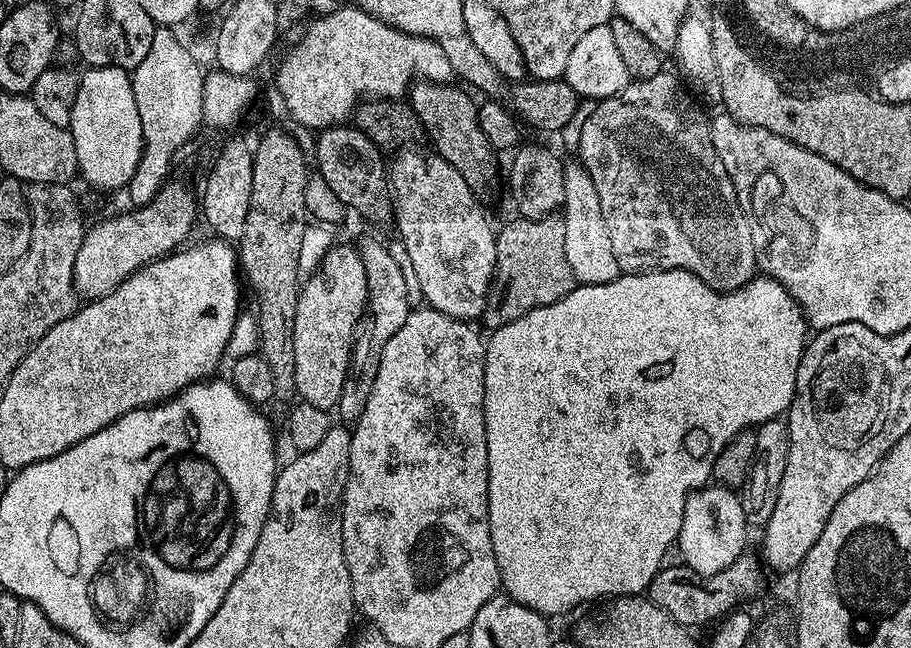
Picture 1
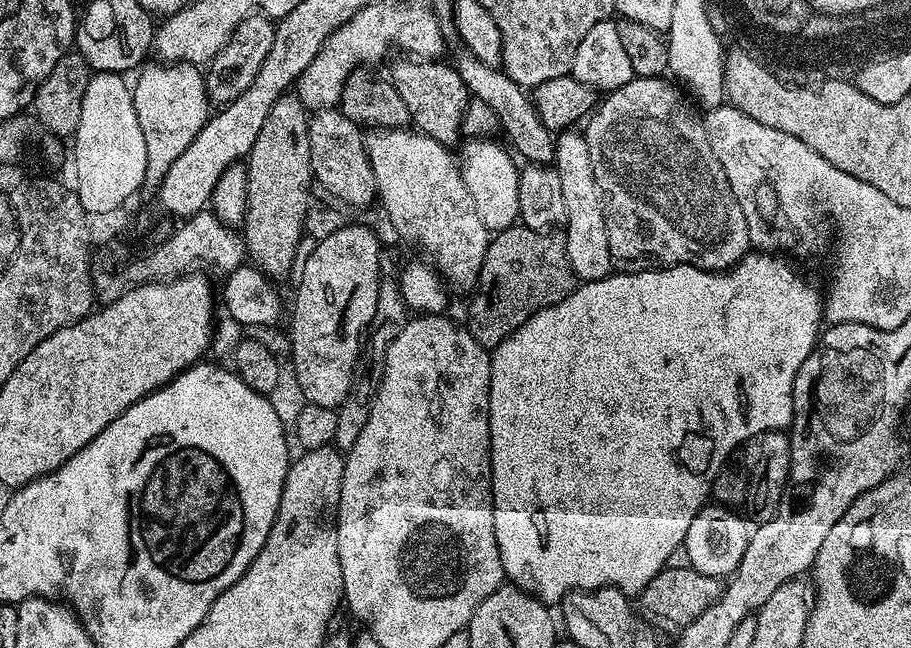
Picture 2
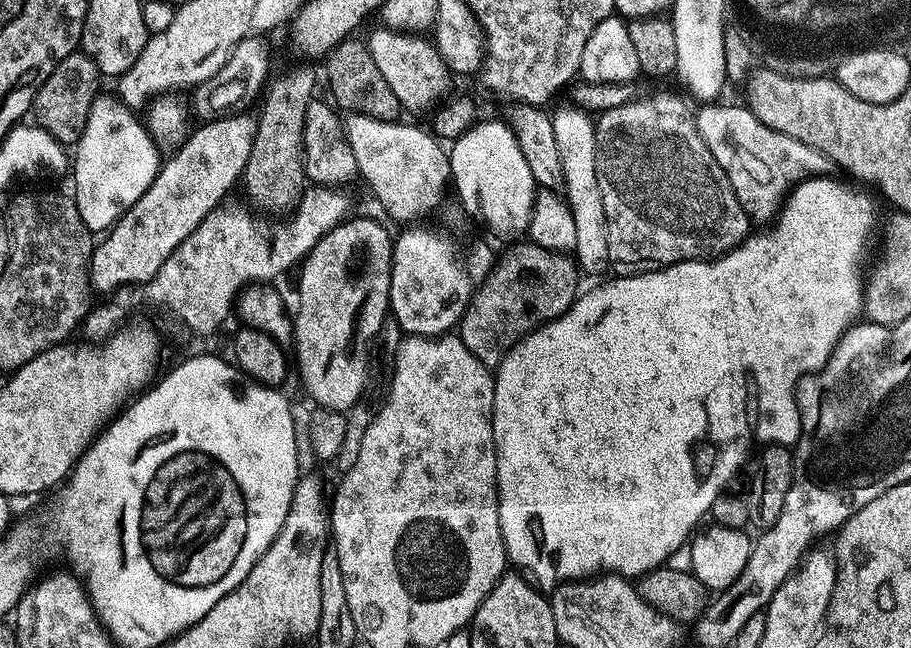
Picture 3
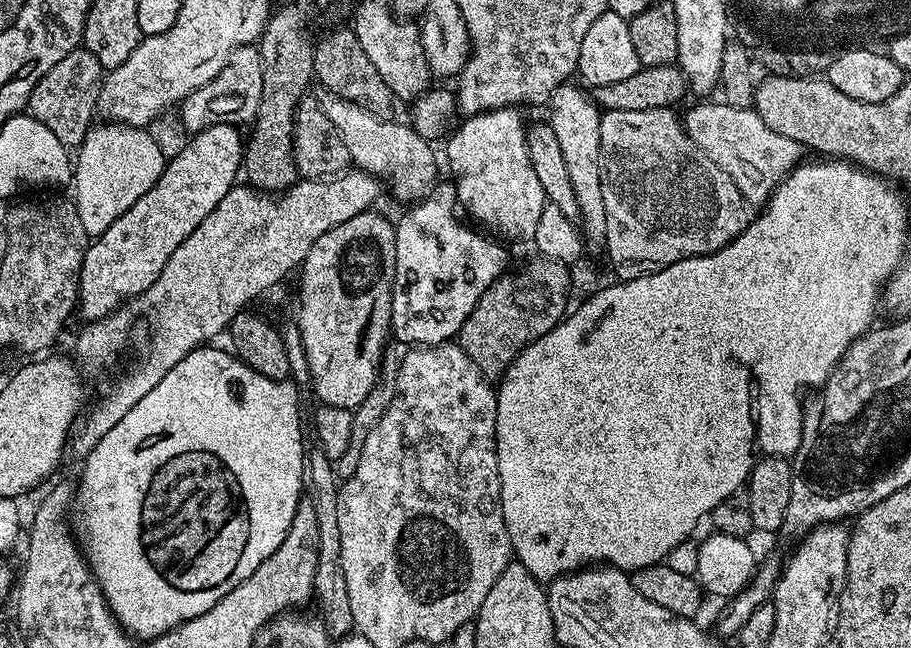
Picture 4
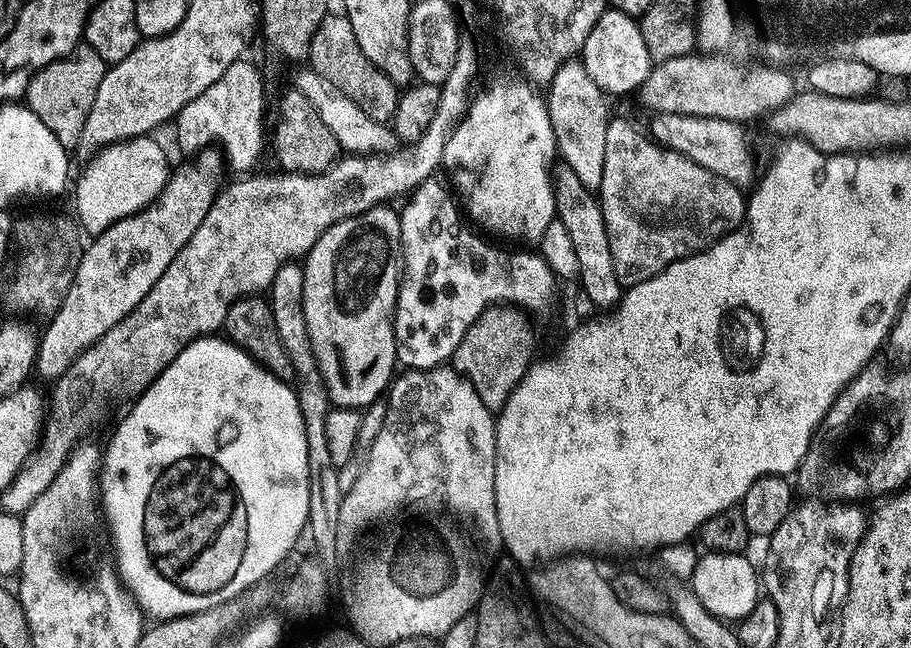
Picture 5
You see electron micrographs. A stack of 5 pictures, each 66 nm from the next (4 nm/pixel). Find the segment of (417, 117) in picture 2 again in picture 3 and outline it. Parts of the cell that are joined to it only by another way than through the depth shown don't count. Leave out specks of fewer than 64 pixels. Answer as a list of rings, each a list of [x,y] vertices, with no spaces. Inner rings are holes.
[[[383,26],[377,29],[377,32],[366,36],[366,43],[374,58],[374,66],[378,66],[382,78],[386,78],[386,86],[394,90],[394,98],[398,98],[405,113],[431,113],[449,95],[448,87],[451,86],[454,76],[448,63],[440,57],[435,43],[423,35],[394,32]]]

